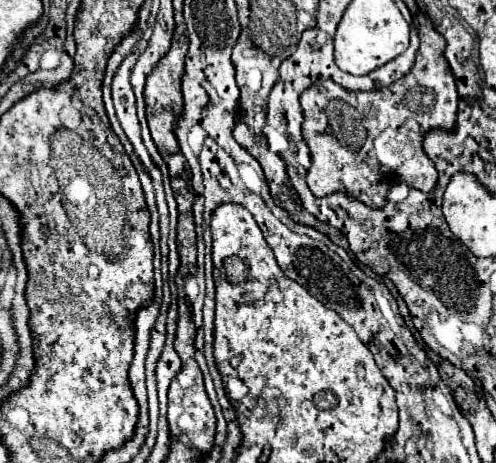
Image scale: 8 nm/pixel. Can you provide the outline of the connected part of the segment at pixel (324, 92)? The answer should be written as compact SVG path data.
M413 17L413 21L421 33L419 35L421 47L417 51L417 59L411 71L403 79L395 81L391 87L377 91L347 91L335 85L331 79L327 79L315 83L315 87L301 94L301 107L303 107L301 133L311 151L311 167L307 169L307 187L313 191L313 195L325 197L335 191L345 191L351 197L363 201L365 205L381 209L387 203L387 191L393 183L405 181L415 189L433 191L437 183L437 169L423 151L423 137L433 127L445 131L453 129L457 119L459 97L457 97L455 77L443 55L445 37L441 37L441 33L435 31L433 23L429 29L429 25L419 23L419 17Z

